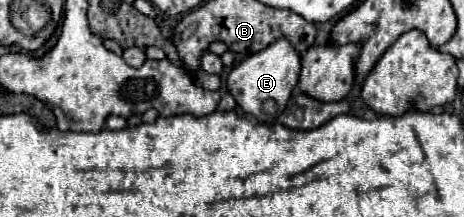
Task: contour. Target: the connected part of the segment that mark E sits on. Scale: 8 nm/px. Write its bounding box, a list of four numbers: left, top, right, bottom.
[228,37,300,123]

